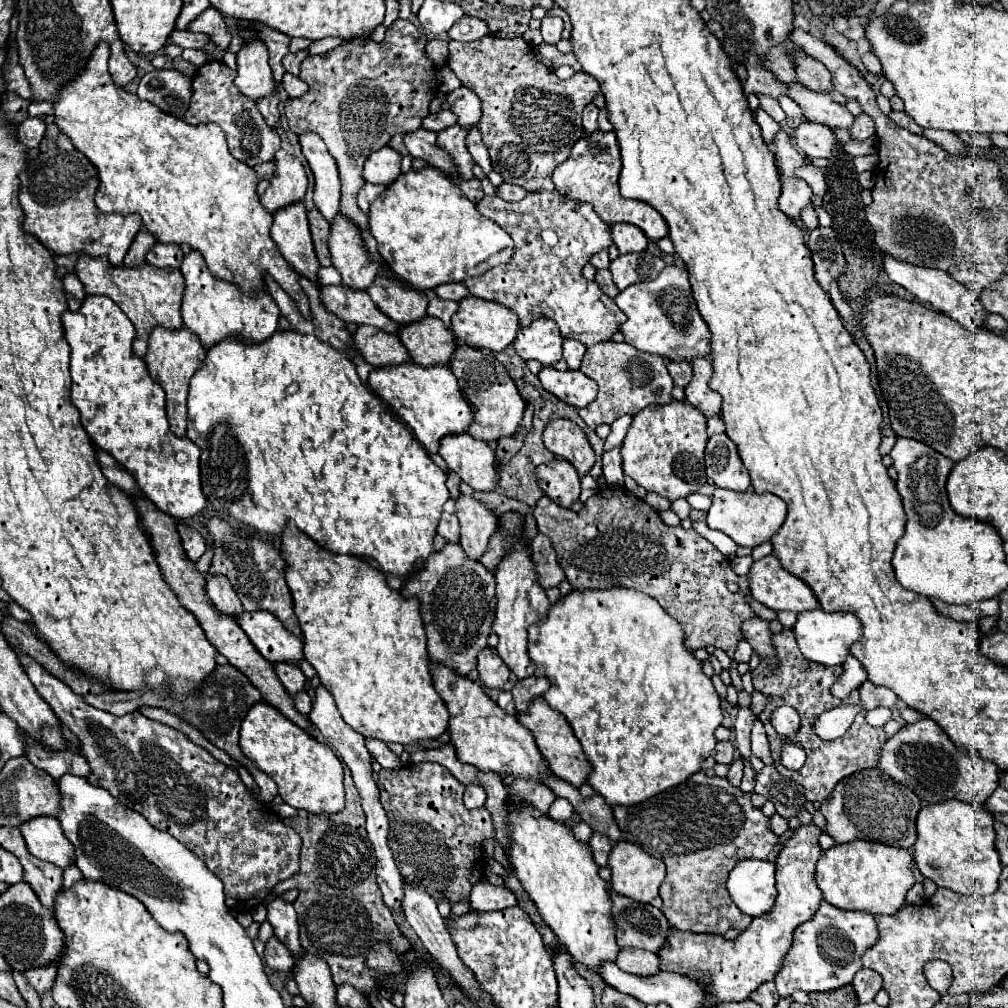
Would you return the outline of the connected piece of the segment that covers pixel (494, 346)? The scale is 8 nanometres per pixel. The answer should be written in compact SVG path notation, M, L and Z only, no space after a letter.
M467 296L459 302L459 310L453 314L451 330L457 336L457 344L467 344L473 348L487 348L491 352L501 352L509 344L513 344L517 330L519 330L519 320L513 310L505 308L499 302L489 302L489 300L477 298L477 296Z

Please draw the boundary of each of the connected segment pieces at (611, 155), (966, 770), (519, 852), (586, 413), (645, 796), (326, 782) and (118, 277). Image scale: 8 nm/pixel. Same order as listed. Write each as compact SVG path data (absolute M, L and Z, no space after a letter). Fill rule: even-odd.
M597 130L591 134L583 134L575 142L569 158L555 168L553 184L563 196L589 202L597 212L597 216L609 226L617 222L629 222L639 226L645 232L645 236L651 240L665 238L669 234L669 228L663 216L655 208L651 208L647 202L627 200L619 194L619 184L617 184L619 172L621 172L621 156L619 156L619 144L617 144L615 132Z
M931 718L907 724L893 738L889 738L881 750L879 768L895 782L909 786L925 802L957 798L975 806L983 806L999 786L997 764L981 760L965 748L957 748L943 728Z
M511 806L509 822L513 842L507 854L511 868L557 940L567 946L571 958L593 972L599 972L603 962L615 962L621 948L615 940L617 926L611 914L611 890L599 876L599 866L589 846L575 840L567 824L553 822L547 814L539 814L539 810L529 806Z
M607 340L587 346L579 370L599 384L597 398L579 410L579 416L591 430L601 424L611 424L623 414L637 414L647 406L661 406L673 400L671 390L675 388L675 384L667 372L667 360L655 354L641 352L627 342L617 344L613 340Z
M611 588L611 590L579 590L571 592L565 598L561 598L555 606L551 606L549 616L543 624L529 628L529 658L535 664L535 676L545 676L551 682L551 688L545 692L547 704L561 712L569 726L573 728L577 740L583 746L583 752L591 764L591 772L587 776L587 782L599 792L609 806L635 806L639 802L649 800L651 796L661 794L663 790L669 790L687 778L691 778L695 772L701 770L701 764L705 758L709 758L715 750L717 738L715 730L723 720L721 708L719 708L719 694L713 688L711 678L707 678L701 670L701 662L693 658L693 654L683 646L683 626L675 622L651 596L643 592L635 592L629 588Z
M267 702L255 704L241 726L241 748L255 762L259 770L269 774L277 788L279 796L297 810L307 810L311 814L321 812L339 812L345 806L345 788L343 788L343 764L337 754L285 718L277 708Z
M79 254L79 262L75 268L81 284L85 286L87 294L101 294L109 296L135 324L137 338L133 342L133 352L143 358L147 354L147 340L153 328L163 326L167 330L179 330L181 322L181 300L183 300L183 274L177 268L155 268L143 264L139 268L117 266L113 268L107 258L91 258L89 254Z

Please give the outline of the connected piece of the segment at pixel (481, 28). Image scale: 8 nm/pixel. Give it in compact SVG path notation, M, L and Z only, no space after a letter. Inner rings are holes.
M463 16L453 26L453 30L449 30L451 40L463 40L463 42L475 42L487 34L489 34L487 22L481 18L473 18L473 16Z

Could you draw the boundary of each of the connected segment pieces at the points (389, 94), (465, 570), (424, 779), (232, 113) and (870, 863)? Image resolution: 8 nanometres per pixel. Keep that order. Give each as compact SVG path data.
M397 18L395 24L391 24L387 28L383 42L375 42L371 38L365 38L365 40L357 38L357 40L343 42L341 46L337 46L335 50L331 50L327 54L307 56L303 60L299 78L307 82L309 90L301 98L285 102L285 116L289 120L289 130L295 132L297 136L307 130L319 134L325 142L325 146L329 148L331 156L337 160L339 174L341 174L341 214L359 228L365 248L371 256L371 262L379 264L379 276L391 276L391 270L389 270L387 262L379 256L377 242L367 230L367 214L363 214L357 206L357 192L365 186L363 164L365 164L367 156L373 154L375 150L387 146L387 142L395 134L407 134L411 130L421 128L423 118L429 116L429 104L437 92L437 78L435 78L435 64L427 56L425 44L427 44L427 36L423 30L419 30L417 26L413 26L407 20Z
M447 544L443 550L435 552L435 558L429 558L425 568L417 574L413 574L403 592L407 596L415 596L421 602L421 616L427 632L427 652L433 662L443 664L451 670L455 670L461 676L467 676L477 666L477 654L487 648L487 638L493 632L493 620L495 620L495 578L493 574L481 564L471 560L459 544Z
M433 762L381 770L377 784L389 818L387 842L403 880L423 886L435 902L469 902L471 888L485 878L481 842L495 836L487 810L467 810L463 806L465 786L447 768Z
M223 62L203 64L193 76L193 96L191 96L187 112L183 114L183 120L187 120L187 124L203 124L203 122L219 124L225 132L229 152L239 162L253 168L261 162L273 160L275 152L279 150L279 134L277 130L265 124L263 116L257 110L257 104L245 98L237 90L237 86L233 84L233 78L235 78L235 70L231 70Z
M853 840L847 844L835 844L833 848L825 850L817 862L815 878L817 884L825 896L825 902L843 908L843 910L861 910L869 914L895 914L903 904L905 904L905 894L907 890L915 884L915 878L911 874L911 864L913 854L905 848L895 848L895 846L885 846L869 840Z

